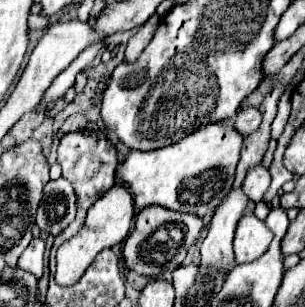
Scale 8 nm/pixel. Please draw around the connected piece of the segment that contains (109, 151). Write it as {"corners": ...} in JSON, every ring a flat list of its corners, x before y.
{"corners":[[74,131,60,139,58,163,62,165,62,177,72,183,78,199,76,201,78,213,68,227,80,227,80,221,84,221,88,207,92,207,92,203,116,183,116,167,118,167,116,149,100,131]]}

